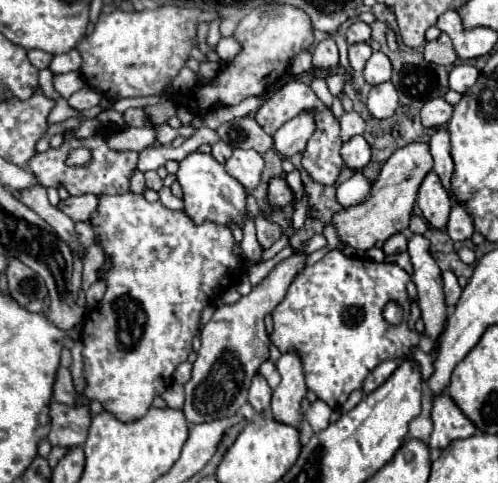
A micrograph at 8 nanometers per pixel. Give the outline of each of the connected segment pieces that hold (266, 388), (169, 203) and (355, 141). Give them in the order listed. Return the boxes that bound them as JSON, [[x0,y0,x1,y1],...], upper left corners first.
[[248,375,272,413],[158,186,183,210],[340,135,370,171]]

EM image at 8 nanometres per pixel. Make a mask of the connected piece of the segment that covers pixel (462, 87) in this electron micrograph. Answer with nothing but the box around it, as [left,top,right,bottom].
[450,63,478,93]

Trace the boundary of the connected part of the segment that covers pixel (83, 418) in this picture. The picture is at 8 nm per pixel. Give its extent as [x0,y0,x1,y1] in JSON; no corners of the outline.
[48,403,92,447]

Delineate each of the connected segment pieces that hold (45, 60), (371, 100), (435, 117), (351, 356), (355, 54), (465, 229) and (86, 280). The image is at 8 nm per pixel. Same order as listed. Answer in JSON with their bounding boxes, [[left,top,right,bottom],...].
[[28,49,52,69],[366,81,398,119],[422,99,452,129],[272,251,418,409],[348,43,372,71],[446,205,474,241],[82,243,104,290]]

